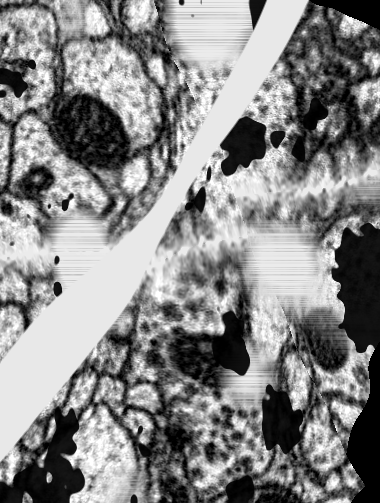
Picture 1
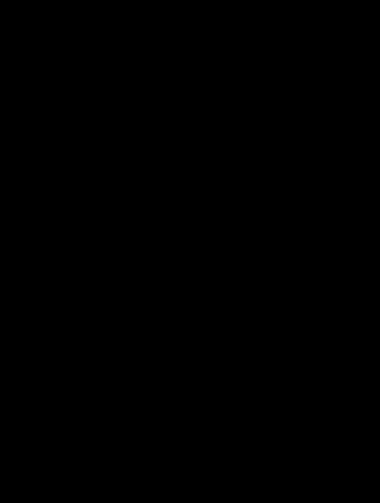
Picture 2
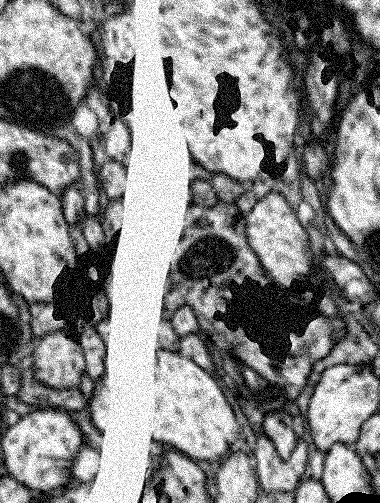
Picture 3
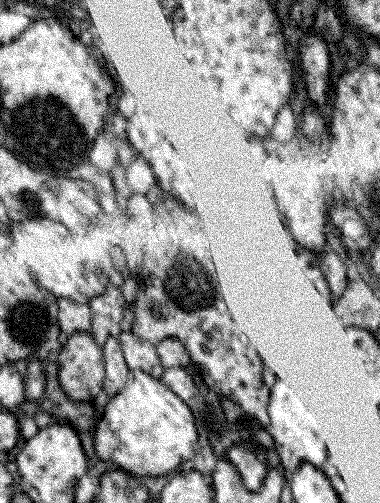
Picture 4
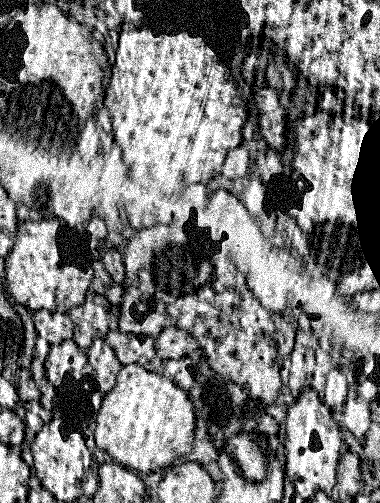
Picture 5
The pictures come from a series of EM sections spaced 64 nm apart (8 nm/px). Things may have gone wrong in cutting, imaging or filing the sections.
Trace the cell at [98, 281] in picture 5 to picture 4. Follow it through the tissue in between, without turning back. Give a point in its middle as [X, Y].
[121, 271]

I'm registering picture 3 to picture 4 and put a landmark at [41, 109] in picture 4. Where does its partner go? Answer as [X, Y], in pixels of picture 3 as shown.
[28, 82]

